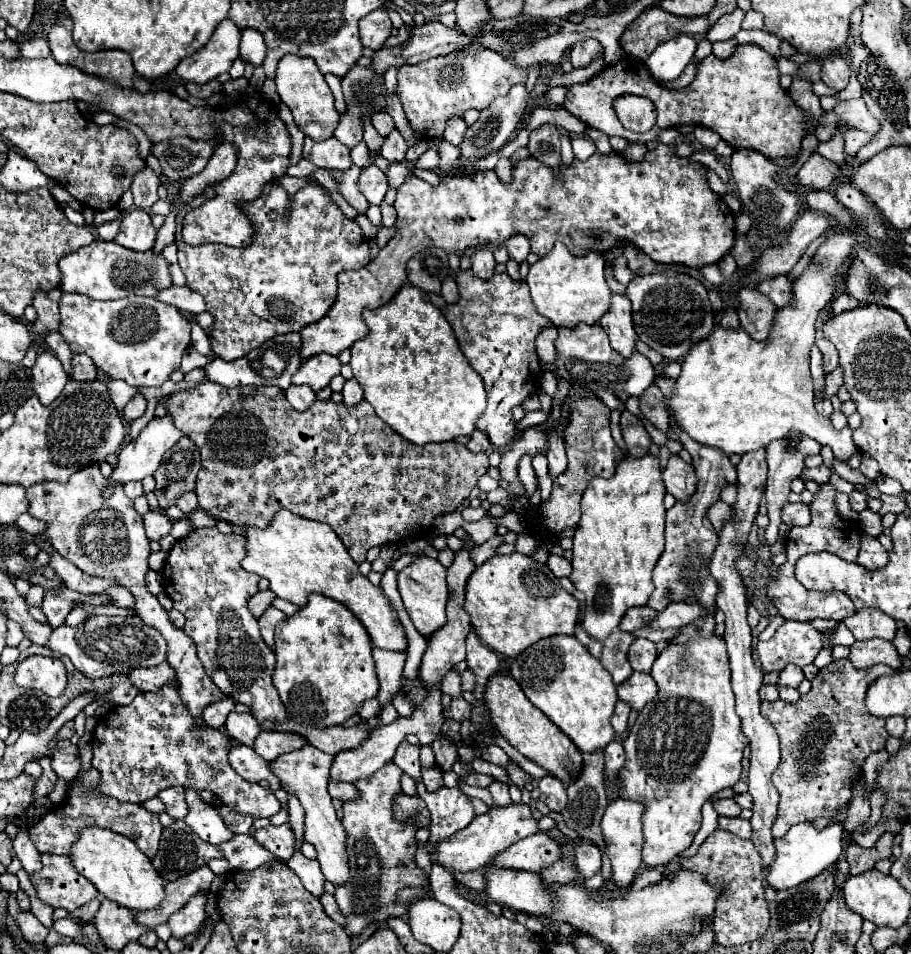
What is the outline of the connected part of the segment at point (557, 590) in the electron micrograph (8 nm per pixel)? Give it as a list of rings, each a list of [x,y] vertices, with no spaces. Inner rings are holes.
[[[513,552],[507,556],[493,556],[483,566],[475,568],[475,572],[467,582],[463,608],[469,612],[471,624],[477,636],[481,638],[481,642],[487,648],[507,658],[517,658],[525,648],[529,648],[537,640],[557,636],[557,634],[571,636],[579,618],[579,602],[563,590],[559,578],[545,564],[537,564],[535,560],[519,552]]]

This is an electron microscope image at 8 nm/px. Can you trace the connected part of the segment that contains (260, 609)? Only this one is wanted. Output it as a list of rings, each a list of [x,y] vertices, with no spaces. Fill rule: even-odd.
[[[265,590],[265,592],[257,592],[255,596],[251,596],[249,598],[249,602],[247,602],[247,608],[253,612],[253,616],[255,618],[259,618],[269,606],[271,606],[271,600],[273,600],[275,596],[273,596],[273,592],[271,590]]]

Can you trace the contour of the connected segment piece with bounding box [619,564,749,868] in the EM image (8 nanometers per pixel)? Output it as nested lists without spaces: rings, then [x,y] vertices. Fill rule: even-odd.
[[[709,564],[701,572],[701,584],[693,586],[697,592],[697,602],[705,610],[705,616],[697,618],[693,624],[687,624],[679,630],[675,638],[667,642],[663,652],[657,656],[651,676],[659,686],[657,698],[653,698],[639,712],[629,736],[625,738],[625,766],[621,774],[621,796],[627,800],[639,800],[645,806],[643,812],[643,832],[645,832],[645,854],[643,862],[651,868],[669,864],[675,856],[687,850],[701,826],[701,806],[719,790],[733,786],[741,776],[743,748],[749,746],[745,734],[741,732],[741,718],[735,712],[735,696],[731,690],[731,672],[725,640],[715,636],[715,596],[719,584],[709,576]]]

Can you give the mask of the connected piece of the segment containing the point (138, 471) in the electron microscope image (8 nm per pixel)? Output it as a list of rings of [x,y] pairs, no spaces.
[[[155,416],[155,418],[141,430],[141,434],[139,434],[135,440],[131,440],[129,444],[125,444],[125,446],[121,448],[121,452],[119,452],[119,456],[117,456],[119,464],[117,464],[117,468],[113,470],[113,474],[109,476],[109,480],[115,482],[115,484],[125,484],[125,482],[131,482],[131,480],[143,480],[145,476],[153,476],[153,472],[155,472],[155,470],[159,468],[159,464],[161,464],[163,454],[165,454],[181,436],[183,436],[183,434],[173,426],[173,418],[169,418],[169,416],[159,418],[159,416]]]

